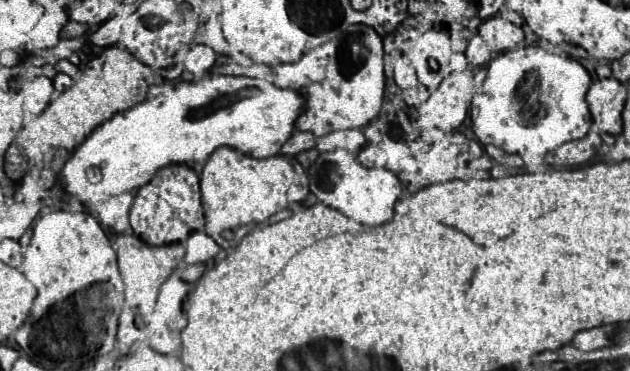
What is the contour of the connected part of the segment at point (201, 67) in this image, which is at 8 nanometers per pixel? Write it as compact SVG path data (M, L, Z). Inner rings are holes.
M194 45L186 59L184 59L184 67L192 73L192 75L200 75L200 73L206 73L212 65L216 63L216 53L206 47L206 45Z

